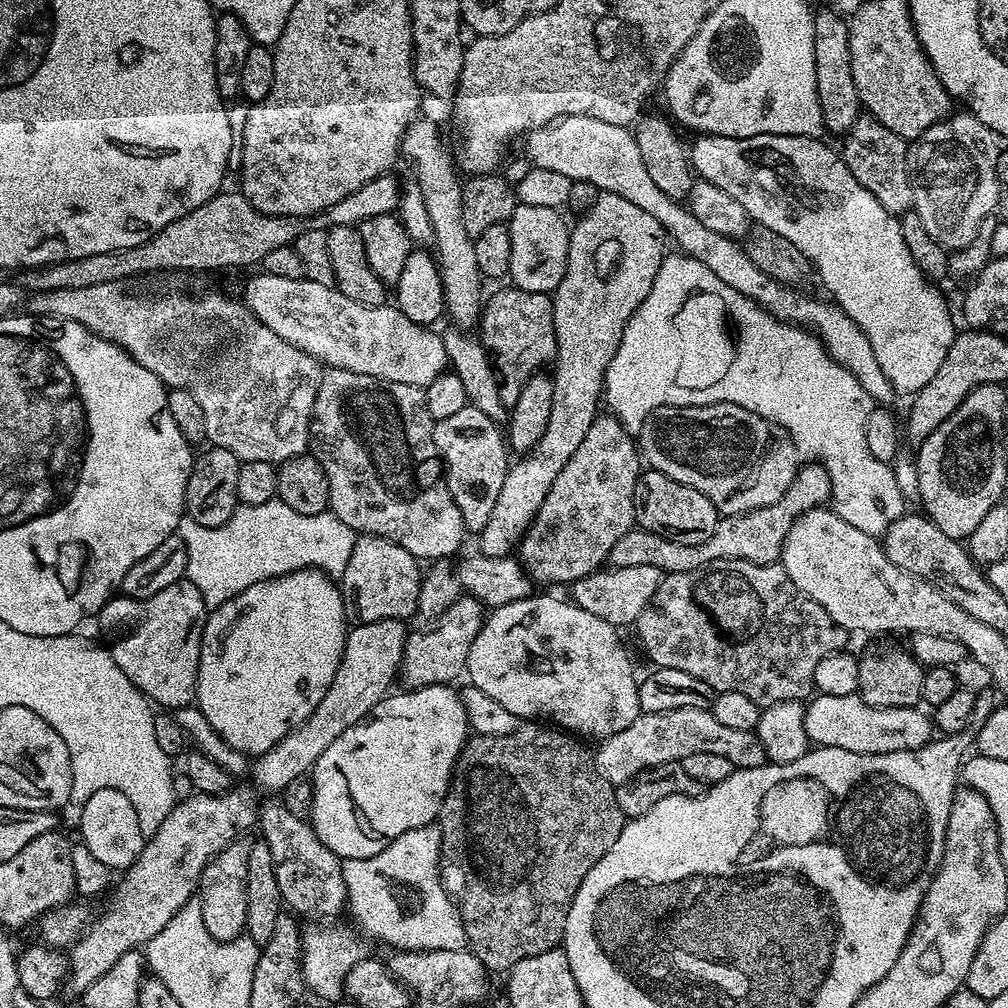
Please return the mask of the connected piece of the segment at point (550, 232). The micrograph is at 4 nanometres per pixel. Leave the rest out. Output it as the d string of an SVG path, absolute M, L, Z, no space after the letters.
M517 203L511 220L508 221L510 230L510 266L508 276L515 287L531 292L556 291L558 282L566 274L568 261L569 225L564 225L561 213L555 208L546 206L530 206Z

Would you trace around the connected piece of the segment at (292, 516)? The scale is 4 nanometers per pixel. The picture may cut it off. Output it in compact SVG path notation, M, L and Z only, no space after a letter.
M274 499L262 506L240 504L220 528L198 526L198 522L181 519L178 535L186 548L186 579L198 586L205 609L211 610L250 586L287 572L318 568L333 578L343 576L358 533L330 510L298 514L280 499Z

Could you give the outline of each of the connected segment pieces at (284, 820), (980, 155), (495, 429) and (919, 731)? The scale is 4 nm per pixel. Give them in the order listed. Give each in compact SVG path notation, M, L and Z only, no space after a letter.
M268 804L259 809L258 832L261 832L263 843L270 846L270 858L274 858L274 878L278 878L278 890L281 901L288 904L297 917L312 920L308 922L332 922L335 916L345 915L348 903L348 891L344 881L344 865L340 857L325 846L318 838L307 819L296 812L291 812L284 804Z
M953 111L944 120L930 126L908 146L908 181L912 184L912 208L922 220L930 238L947 250L959 250L976 240L982 222L998 208L998 158L1002 151L1001 137L971 111Z
M471 406L458 410L450 418L442 418L432 425L432 437L436 443L439 459L444 459L444 472L448 489L458 506L458 514L462 514L462 522L469 533L478 534L486 526L490 514L494 510L494 502L498 502L498 490L502 490L502 482L506 482L506 474L510 467L509 449L506 447L506 436L501 425L491 420L482 410Z
M819 694L807 701L804 717L806 734L813 745L850 750L854 754L894 754L898 750L918 750L932 743L934 725L927 711L914 708L870 706L859 694Z

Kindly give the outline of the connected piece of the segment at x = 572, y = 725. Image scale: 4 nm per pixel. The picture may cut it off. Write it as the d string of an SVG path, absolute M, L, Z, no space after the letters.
M533 594L518 602L510 602L501 608L493 608L487 613L484 625L480 628L478 638L474 638L474 642L470 646L470 654L468 655L468 667L466 676L471 687L482 690L486 694L490 694L490 698L495 698L501 706L506 706L506 710L510 710L510 714L514 714L517 718L539 718L544 722L551 722L553 725L559 726L563 731L569 734L575 734L577 737L593 736L593 741L599 742L618 734L622 730L626 730L626 726L630 726L630 722L637 720L641 716L640 711L640 685L638 676L632 673L632 660L628 657L628 652L624 649L624 644L620 641L621 633L610 622L602 622L602 618L598 618L595 614L589 614L586 610L582 610L571 599L564 598L559 600L556 596L539 596Z

